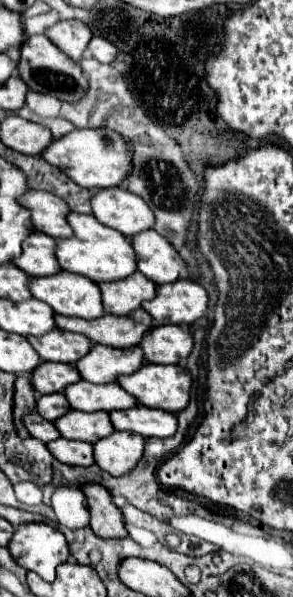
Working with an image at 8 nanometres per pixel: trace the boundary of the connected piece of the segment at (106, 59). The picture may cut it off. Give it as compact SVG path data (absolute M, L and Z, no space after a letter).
M92 37L92 41L88 43L88 51L100 63L112 63L118 55L116 47L112 43L108 43L106 39L102 39L102 37Z

